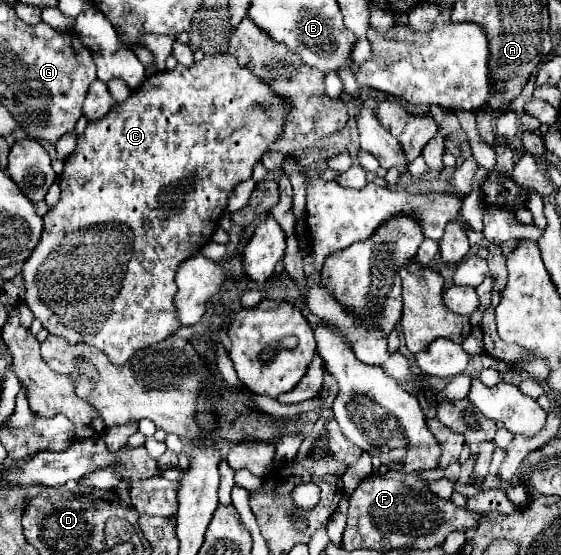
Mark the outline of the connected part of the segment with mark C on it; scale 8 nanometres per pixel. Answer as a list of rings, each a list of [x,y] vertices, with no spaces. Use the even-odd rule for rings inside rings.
[[[205,55],[199,63],[193,63],[191,67],[177,65],[177,69],[173,71],[153,73],[145,81],[145,85],[141,85],[139,89],[133,91],[133,95],[129,95],[125,103],[113,105],[103,119],[89,121],[85,131],[77,139],[75,151],[65,159],[63,173],[57,177],[61,187],[61,199],[43,217],[43,237],[39,245],[35,247],[35,253],[31,253],[31,259],[23,263],[23,285],[25,285],[23,301],[29,305],[35,319],[39,319],[51,335],[67,339],[69,345],[85,343],[85,345],[101,349],[109,357],[109,361],[115,365],[123,365],[137,349],[155,345],[157,341],[163,341],[169,335],[173,335],[173,331],[179,327],[177,313],[173,307],[173,297],[177,291],[177,285],[175,285],[177,267],[185,259],[199,253],[201,247],[211,239],[227,207],[227,195],[233,191],[237,183],[247,181],[251,177],[253,165],[261,161],[261,155],[267,151],[267,145],[277,141],[277,137],[283,131],[283,119],[287,111],[289,111],[289,105],[277,95],[273,95],[271,87],[259,81],[247,67],[241,67],[235,61],[235,57]]]

